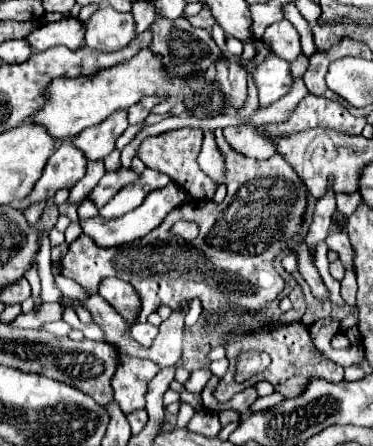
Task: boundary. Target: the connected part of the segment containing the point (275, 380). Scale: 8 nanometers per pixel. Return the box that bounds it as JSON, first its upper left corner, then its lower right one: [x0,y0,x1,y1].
[227,322,343,398]

